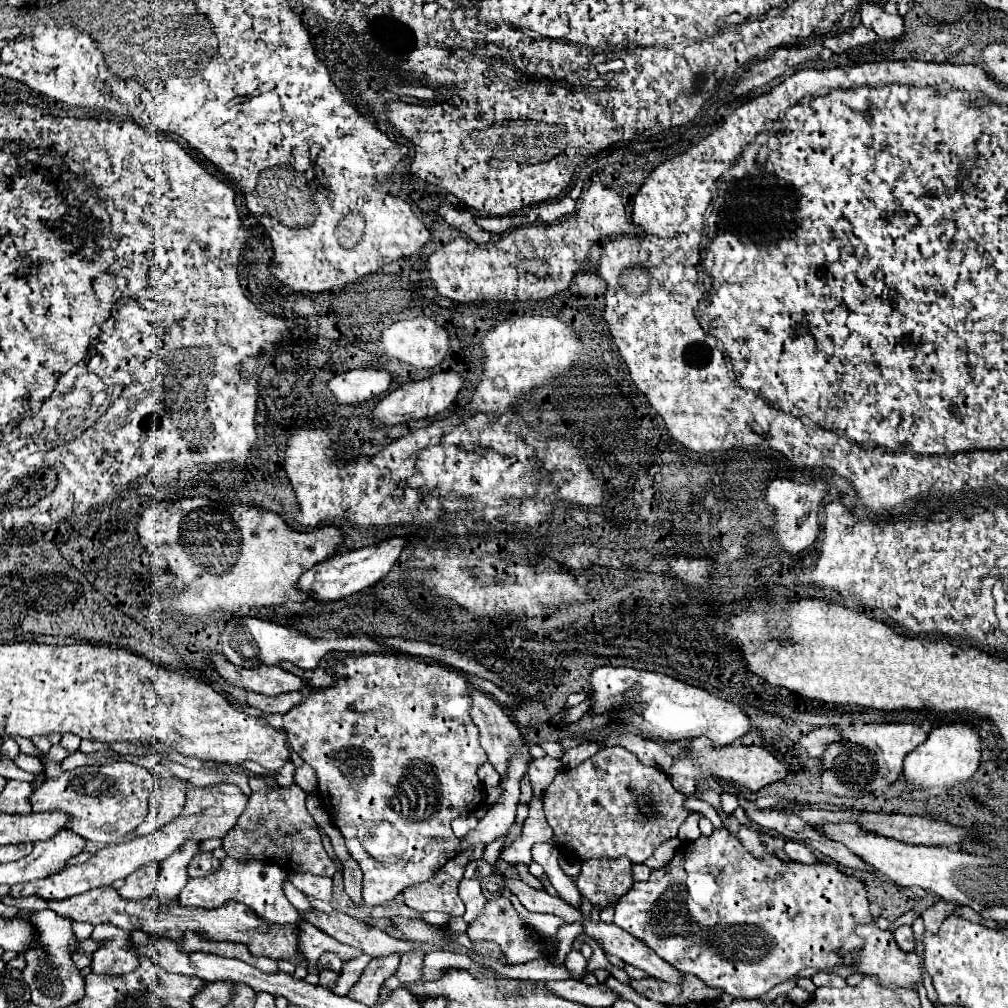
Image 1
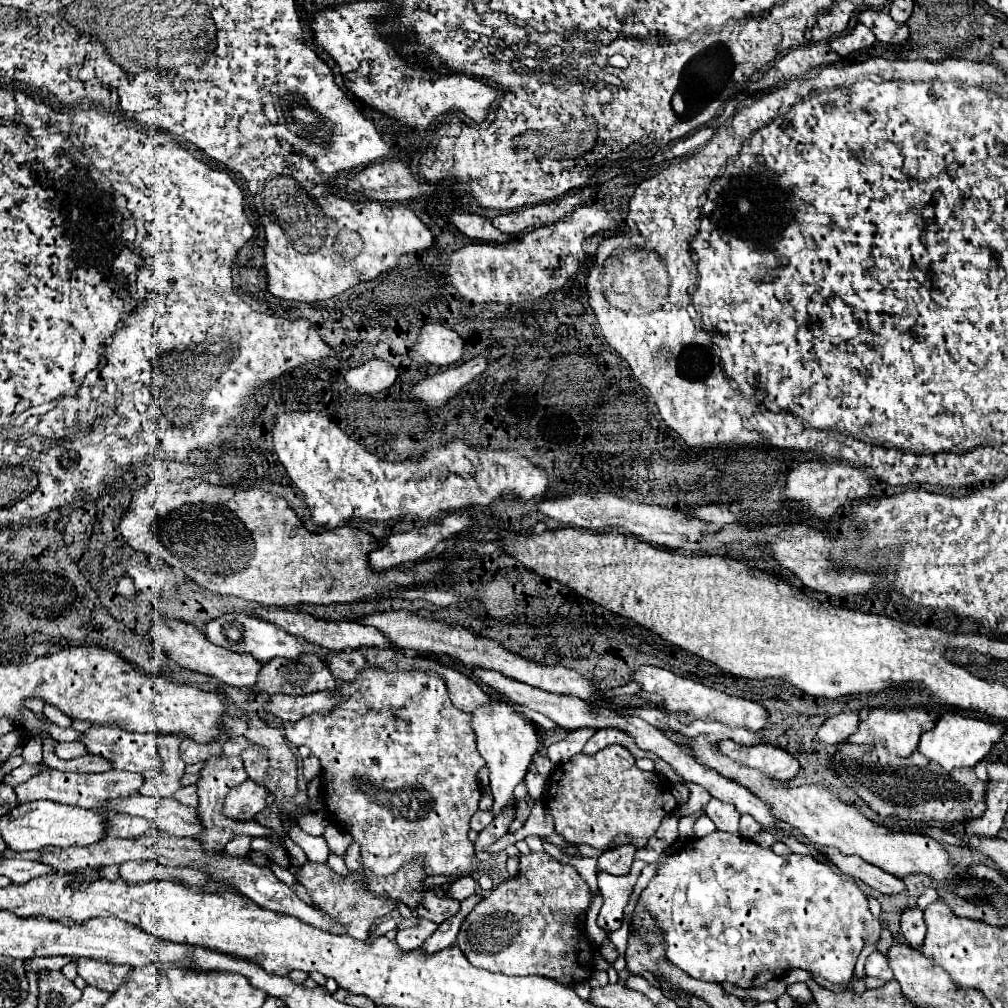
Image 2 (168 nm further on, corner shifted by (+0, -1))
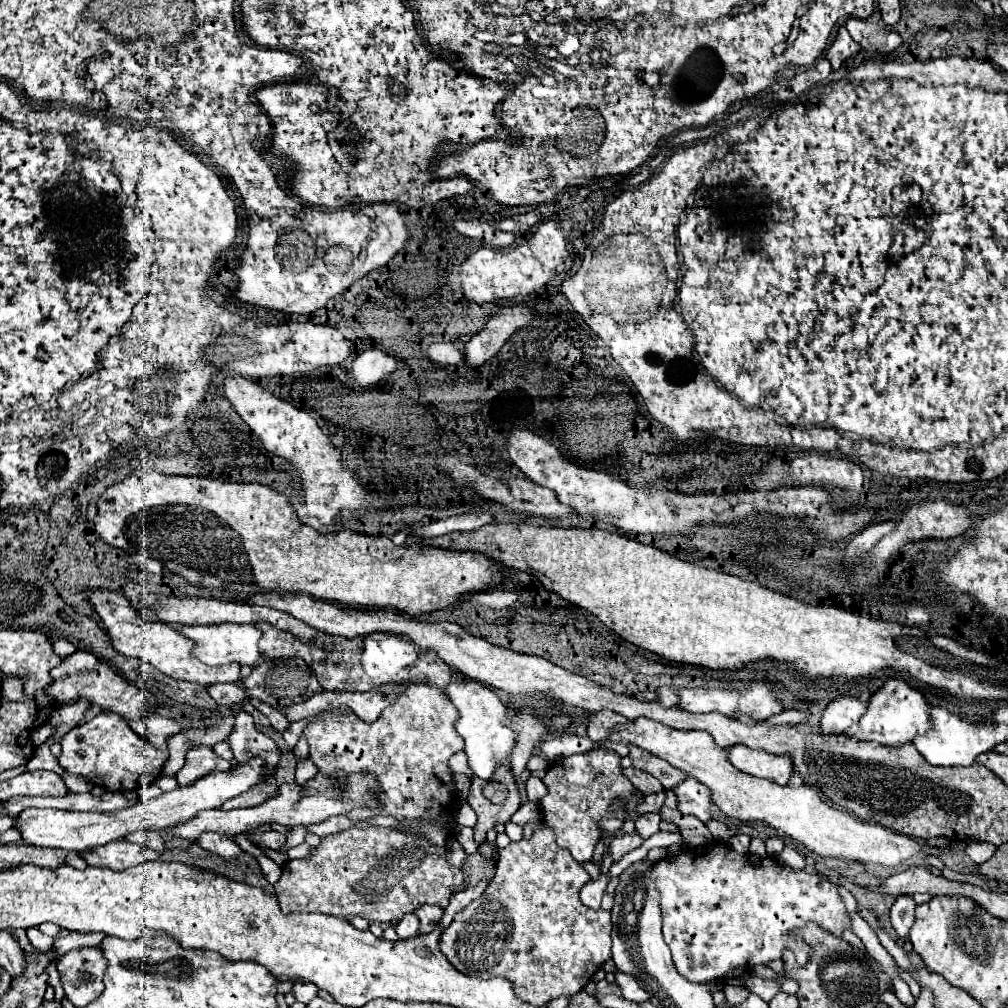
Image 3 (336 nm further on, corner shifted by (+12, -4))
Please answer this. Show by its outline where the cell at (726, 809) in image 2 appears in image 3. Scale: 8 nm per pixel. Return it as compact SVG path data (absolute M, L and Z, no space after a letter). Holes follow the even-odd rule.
M687 778L685 782L681 782L679 786L673 788L673 792L677 794L677 800L679 800L679 810L683 814L691 814L691 816L697 816L701 822L709 822L711 820L711 806L713 806L713 800L711 800L711 792L705 784L693 780L693 778Z

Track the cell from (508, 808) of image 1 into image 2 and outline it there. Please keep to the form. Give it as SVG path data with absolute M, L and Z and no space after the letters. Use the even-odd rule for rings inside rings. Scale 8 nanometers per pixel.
M491 695L485 705L481 705L473 713L473 733L477 735L477 751L485 759L489 767L489 779L491 779L491 789L493 789L493 813L497 815L511 799L513 799L513 789L515 785L525 777L527 767L531 763L533 753L537 751L539 739L535 725L519 715L511 703L507 703L499 695Z

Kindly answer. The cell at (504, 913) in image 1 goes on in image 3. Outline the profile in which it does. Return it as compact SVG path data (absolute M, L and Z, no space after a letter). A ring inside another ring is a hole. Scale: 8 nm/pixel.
M541 826L531 840L511 842L499 852L497 872L485 892L459 912L449 928L441 934L439 946L447 960L465 974L479 978L503 976L517 986L517 996L545 1006L559 996L573 996L585 988L601 964L611 956L611 914L591 910L579 900L579 890L589 882L589 874L573 856L555 844L555 834Z

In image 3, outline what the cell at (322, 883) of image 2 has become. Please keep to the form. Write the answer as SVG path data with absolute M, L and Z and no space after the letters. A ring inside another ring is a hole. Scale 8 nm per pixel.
M349 828L339 834L331 834L321 838L321 844L311 850L309 858L289 860L283 864L283 874L277 886L277 900L285 914L291 912L321 912L337 918L361 916L369 922L393 922L401 920L405 914L411 914L415 908L423 904L435 904L447 908L451 898L451 886L461 886L463 874L461 870L453 870L447 864L445 848L437 848L423 838L403 834L397 830L371 828L359 830Z

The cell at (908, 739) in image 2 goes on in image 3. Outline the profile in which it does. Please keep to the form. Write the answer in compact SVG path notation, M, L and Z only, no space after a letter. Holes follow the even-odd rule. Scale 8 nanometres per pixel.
M887 680L883 684L883 688L879 688L867 706L867 712L861 716L857 730L853 732L855 740L871 740L871 742L879 742L883 746L889 748L899 748L907 742L911 742L917 732L921 730L927 732L931 728L929 724L929 704L925 702L923 694L917 692L915 688L911 688L907 682L903 680Z

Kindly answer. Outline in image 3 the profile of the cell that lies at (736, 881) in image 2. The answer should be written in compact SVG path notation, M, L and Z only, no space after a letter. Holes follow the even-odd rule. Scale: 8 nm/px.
M711 842L703 846L691 846L677 856L661 858L653 868L653 880L659 892L659 906L663 916L663 938L673 954L673 964L677 972L689 982L717 982L725 980L733 970L749 970L757 964L767 964L779 960L783 950L793 950L797 962L805 966L813 948L805 940L797 938L793 930L803 928L809 922L819 924L833 936L841 938L845 928L851 928L849 912L833 882L819 874L809 874L785 866L773 856L753 856L733 852L723 842Z

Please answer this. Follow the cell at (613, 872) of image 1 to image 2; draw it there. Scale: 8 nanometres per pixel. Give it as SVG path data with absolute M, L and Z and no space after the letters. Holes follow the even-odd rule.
M619 845L599 857L597 869L611 875L627 875L633 863L637 847L635 845Z

